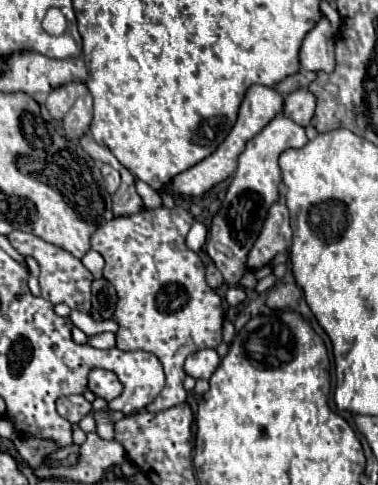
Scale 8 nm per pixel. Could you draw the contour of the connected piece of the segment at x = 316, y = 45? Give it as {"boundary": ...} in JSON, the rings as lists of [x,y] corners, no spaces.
{"boundary":[[[323,17],[313,31],[307,33],[301,45],[301,67],[305,71],[325,71],[331,73],[335,69],[335,53],[333,53],[333,31],[329,21]]]}

